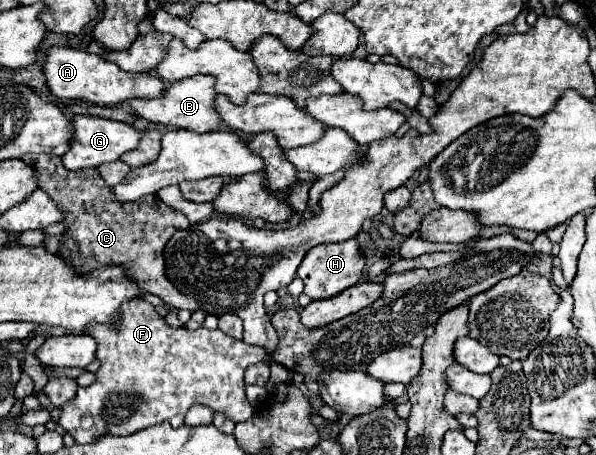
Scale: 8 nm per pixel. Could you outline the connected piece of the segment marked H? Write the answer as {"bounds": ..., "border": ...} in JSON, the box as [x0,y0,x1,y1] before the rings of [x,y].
{"bounds":[297,238,365,300],"border":[[[353,238],[353,240],[345,240],[341,244],[321,244],[321,246],[311,248],[299,266],[297,276],[305,282],[303,292],[311,300],[325,300],[325,298],[331,298],[331,296],[343,292],[345,288],[359,284],[363,280],[363,272],[365,272],[365,256],[363,256],[357,240]]]}

